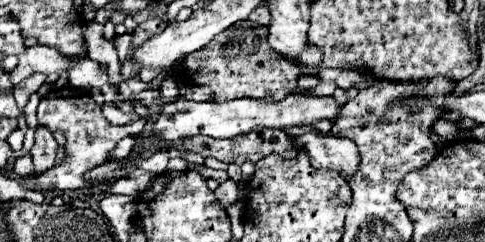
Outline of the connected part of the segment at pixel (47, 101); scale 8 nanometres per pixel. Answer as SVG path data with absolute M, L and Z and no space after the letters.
M54 90L48 96L44 96L40 100L38 106L38 116L42 116L40 120L44 120L44 126L50 130L64 130L66 132L66 156L62 160L60 166L54 166L50 172L44 172L42 176L28 176L24 180L32 180L32 184L36 186L36 190L42 192L70 192L70 190L80 190L86 186L84 174L88 170L92 170L94 166L100 166L106 156L110 154L110 150L114 150L114 146L128 134L140 134L148 122L150 116L146 118L136 118L124 126L114 126L110 124L104 116L100 106L96 104L96 100L86 94L84 90L78 90L78 96L64 92L64 90Z

